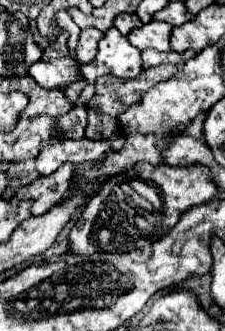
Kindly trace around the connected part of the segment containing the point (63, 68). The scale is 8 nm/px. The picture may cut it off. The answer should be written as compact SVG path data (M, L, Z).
M60 33L56 43L48 45L44 49L42 61L34 63L28 69L28 75L44 89L66 89L74 81L84 79L80 73L80 65L68 55L66 47L66 37L68 33Z

